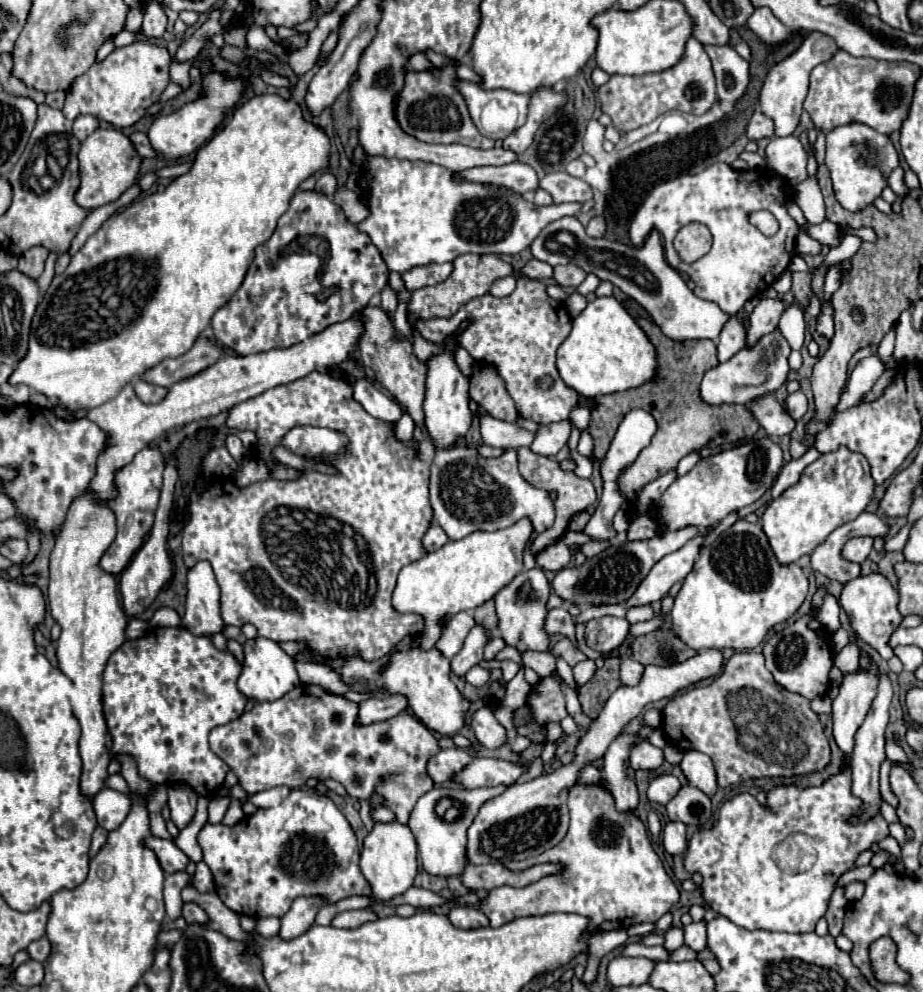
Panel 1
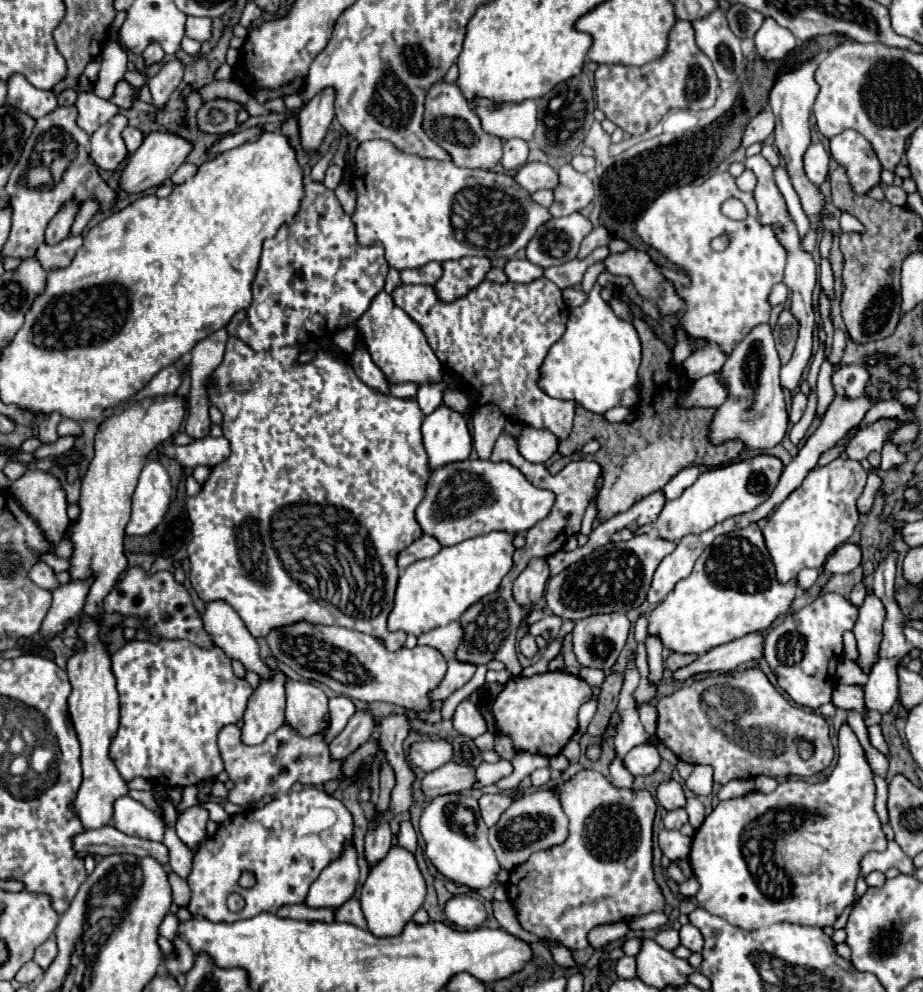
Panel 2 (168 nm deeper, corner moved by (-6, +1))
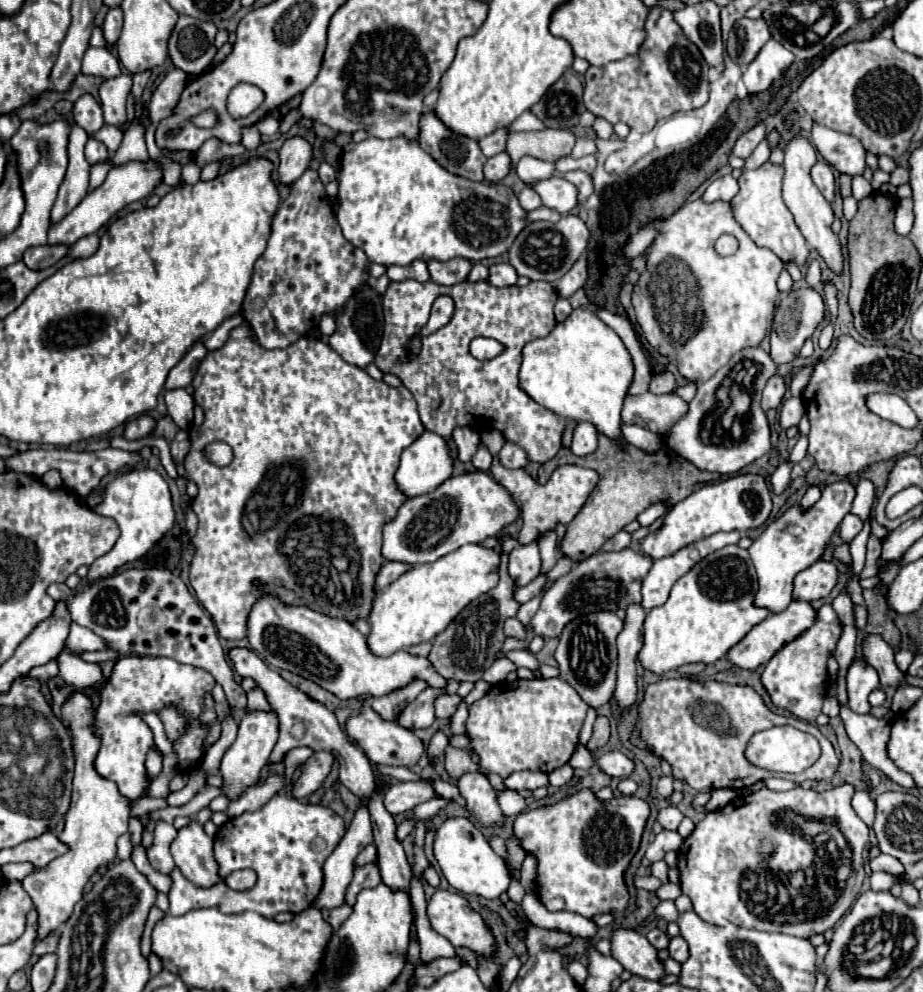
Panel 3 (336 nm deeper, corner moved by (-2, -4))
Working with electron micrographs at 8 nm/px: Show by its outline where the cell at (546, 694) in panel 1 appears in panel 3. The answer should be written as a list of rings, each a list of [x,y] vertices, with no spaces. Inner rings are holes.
[[[518,679],[512,689],[494,685],[470,707],[466,721],[470,749],[464,751],[448,745],[444,751],[444,769],[454,781],[472,771],[496,773],[502,779],[516,771],[550,773],[568,763],[572,757],[586,711],[588,707],[580,701],[580,695],[560,679]],[[474,753],[480,759],[476,765],[470,759]]]

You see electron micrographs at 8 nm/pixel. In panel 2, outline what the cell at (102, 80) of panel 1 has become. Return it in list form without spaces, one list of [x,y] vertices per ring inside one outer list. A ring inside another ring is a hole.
[[[120,80],[114,88],[114,94],[112,94],[110,102],[116,104],[120,110],[130,110],[138,92],[140,92],[140,88],[132,86],[128,80]]]

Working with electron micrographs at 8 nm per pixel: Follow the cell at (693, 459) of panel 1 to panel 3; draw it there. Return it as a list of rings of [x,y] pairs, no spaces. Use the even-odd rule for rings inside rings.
[[[656,503],[656,505],[648,507],[644,513],[640,513],[640,517],[636,517],[636,521],[638,521],[642,527],[648,527],[648,525],[652,525],[660,515],[664,515],[666,511],[668,511],[668,509],[666,509],[664,503]]]

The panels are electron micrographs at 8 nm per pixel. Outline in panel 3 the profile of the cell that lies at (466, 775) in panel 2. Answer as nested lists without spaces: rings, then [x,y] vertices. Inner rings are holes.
[[[420,781],[420,783],[394,783],[390,785],[384,795],[384,807],[390,815],[398,815],[398,813],[406,813],[410,809],[414,809],[416,805],[428,801],[434,797],[434,789],[430,787],[430,783]]]

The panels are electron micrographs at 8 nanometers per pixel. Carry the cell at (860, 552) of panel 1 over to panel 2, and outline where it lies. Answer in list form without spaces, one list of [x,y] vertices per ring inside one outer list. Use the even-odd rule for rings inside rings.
[[[846,542],[840,548],[836,548],[832,556],[828,556],[822,572],[824,574],[846,574],[846,572],[852,572],[860,562],[862,562],[860,544]]]

